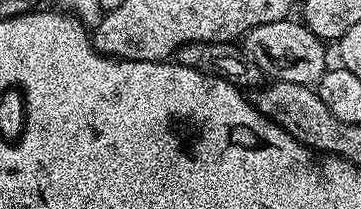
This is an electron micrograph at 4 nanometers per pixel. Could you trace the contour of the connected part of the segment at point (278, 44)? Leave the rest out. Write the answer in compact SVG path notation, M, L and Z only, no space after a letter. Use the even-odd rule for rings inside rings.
M286 17L273 24L261 24L253 28L241 39L242 53L252 67L260 66L268 74L268 79L289 84L316 85L327 69L326 45L302 21L291 21L290 17Z

